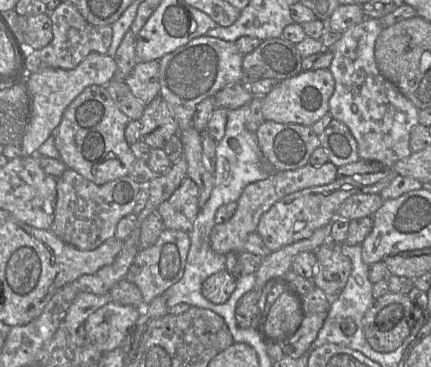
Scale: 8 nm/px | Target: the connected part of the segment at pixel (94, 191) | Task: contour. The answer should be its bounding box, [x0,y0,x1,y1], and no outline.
[50,168,146,250]

